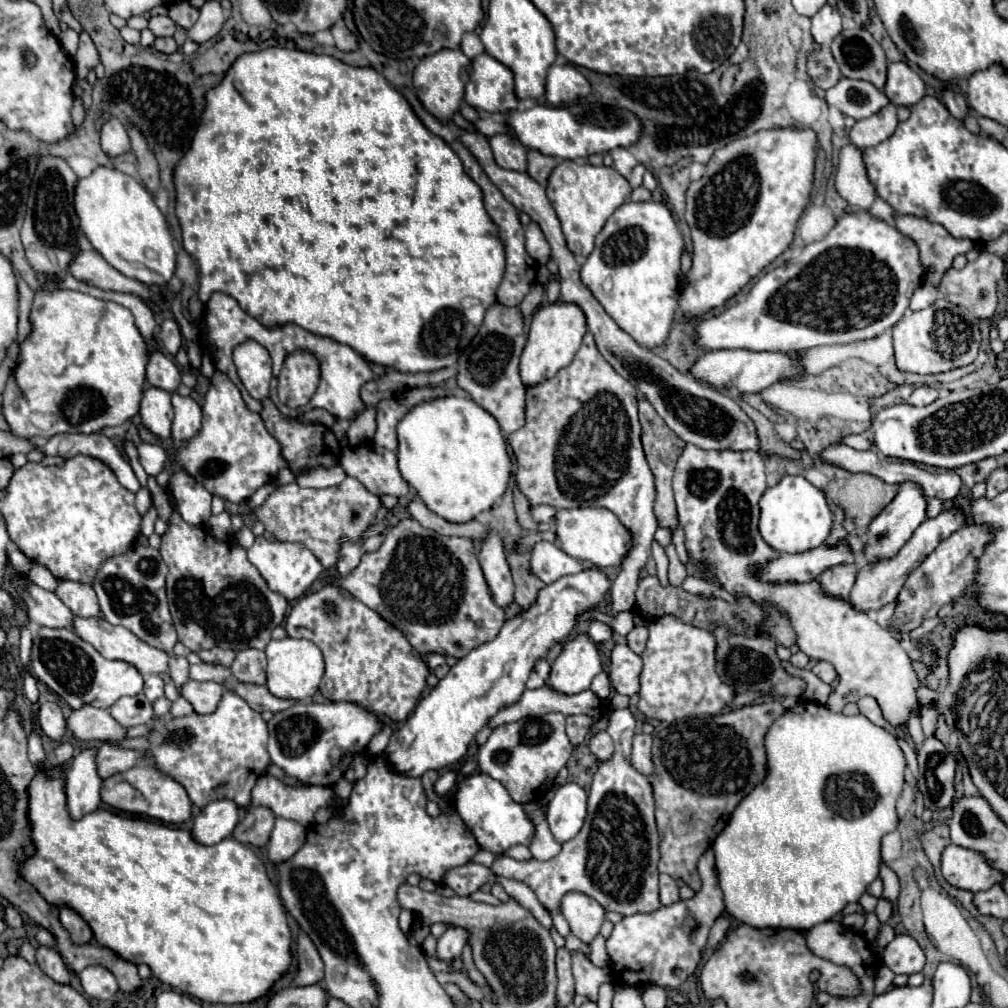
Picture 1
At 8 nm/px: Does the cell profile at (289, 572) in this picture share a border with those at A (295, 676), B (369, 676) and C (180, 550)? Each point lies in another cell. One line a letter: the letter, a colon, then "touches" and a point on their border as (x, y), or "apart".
A: apart
B: touches (302, 596)
C: touches (264, 579)

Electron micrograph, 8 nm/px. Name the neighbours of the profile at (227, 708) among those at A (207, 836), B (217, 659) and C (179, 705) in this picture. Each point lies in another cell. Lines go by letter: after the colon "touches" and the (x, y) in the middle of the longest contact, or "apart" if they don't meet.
A: touches (223, 799)
B: apart
C: touches (182, 715)

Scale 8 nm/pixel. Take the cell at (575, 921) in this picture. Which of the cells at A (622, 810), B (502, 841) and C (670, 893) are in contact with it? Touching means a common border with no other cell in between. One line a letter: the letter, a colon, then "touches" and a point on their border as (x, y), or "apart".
A: touches (584, 895)
B: apart
C: apart

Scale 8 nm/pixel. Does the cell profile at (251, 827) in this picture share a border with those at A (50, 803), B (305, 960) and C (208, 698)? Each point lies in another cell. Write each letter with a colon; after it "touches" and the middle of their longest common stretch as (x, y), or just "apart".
A: touches (243, 843)
B: apart
C: apart

